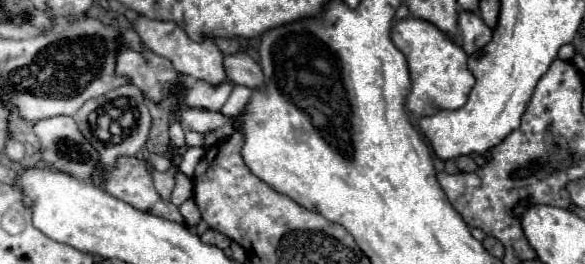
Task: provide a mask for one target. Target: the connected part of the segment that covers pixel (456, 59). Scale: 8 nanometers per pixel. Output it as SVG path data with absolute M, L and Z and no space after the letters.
M408 17L392 27L392 43L400 49L408 61L412 89L406 97L406 109L414 115L436 115L440 109L458 109L466 103L470 87L474 87L474 77L468 71L468 55L462 47L446 37L438 27L428 21Z

